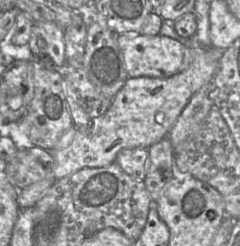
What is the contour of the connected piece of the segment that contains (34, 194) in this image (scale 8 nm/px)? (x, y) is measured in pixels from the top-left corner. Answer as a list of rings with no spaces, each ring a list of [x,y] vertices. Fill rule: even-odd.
[[[196,41],[189,42],[191,61],[182,72],[166,78],[128,77],[123,87],[113,97],[108,110],[94,118],[90,127],[72,126],[49,150],[55,165],[53,171],[43,180],[18,189],[17,202],[20,209],[32,208],[58,180],[86,167],[104,167],[115,162],[118,152],[125,148],[149,148],[164,137],[192,98],[204,85],[213,83],[219,61],[224,50],[203,47]]]

